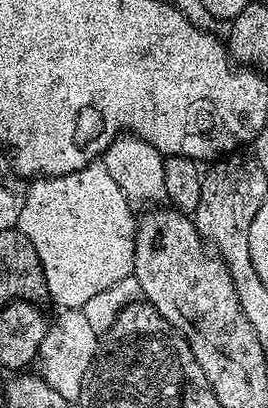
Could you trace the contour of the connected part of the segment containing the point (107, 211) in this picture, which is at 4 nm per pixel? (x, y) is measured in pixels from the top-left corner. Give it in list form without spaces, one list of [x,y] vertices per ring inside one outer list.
[[[103,160],[88,163],[74,173],[41,176],[31,183],[21,200],[16,227],[38,253],[49,300],[52,299],[62,309],[82,309],[87,306],[86,303],[131,276],[136,244],[136,215],[132,213],[133,208],[124,202],[120,187],[115,184]]]

